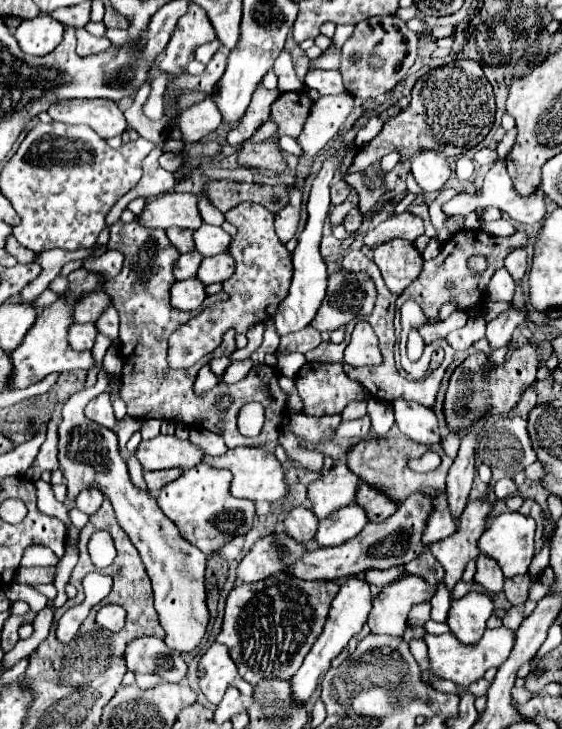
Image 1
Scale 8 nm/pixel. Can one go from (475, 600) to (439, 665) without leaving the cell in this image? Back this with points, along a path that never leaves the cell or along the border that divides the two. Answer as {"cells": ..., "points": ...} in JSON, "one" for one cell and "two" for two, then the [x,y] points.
{"cells":"two","points":[[450,632],[460,643],[469,645],[479,643],[488,627]]}

